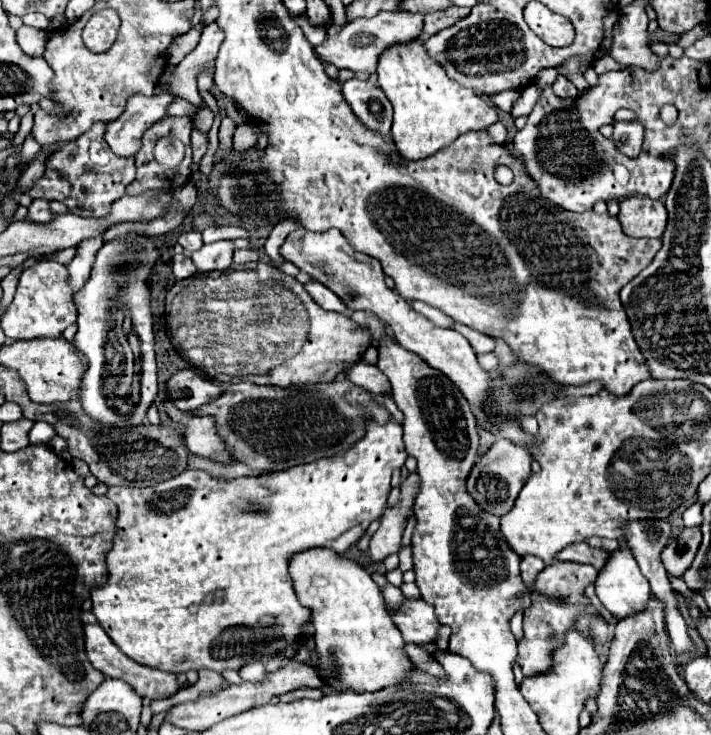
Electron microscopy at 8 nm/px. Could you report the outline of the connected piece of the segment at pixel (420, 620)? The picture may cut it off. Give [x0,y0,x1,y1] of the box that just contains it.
[389,599,439,643]

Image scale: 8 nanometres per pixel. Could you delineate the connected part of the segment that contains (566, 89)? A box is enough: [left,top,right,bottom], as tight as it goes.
[553,75,577,99]

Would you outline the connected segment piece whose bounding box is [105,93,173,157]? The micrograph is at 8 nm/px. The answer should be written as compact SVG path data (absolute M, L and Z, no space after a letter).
M135 95L129 97L123 115L107 125L105 141L117 157L133 157L141 149L141 135L159 119L165 117L165 111L173 95Z

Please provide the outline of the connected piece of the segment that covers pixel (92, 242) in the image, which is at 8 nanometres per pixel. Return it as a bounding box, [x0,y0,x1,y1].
[67,235,103,291]

